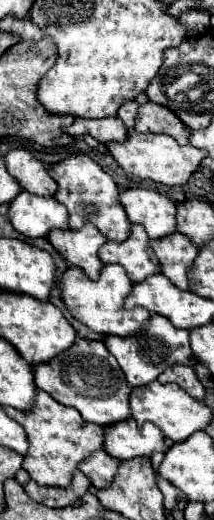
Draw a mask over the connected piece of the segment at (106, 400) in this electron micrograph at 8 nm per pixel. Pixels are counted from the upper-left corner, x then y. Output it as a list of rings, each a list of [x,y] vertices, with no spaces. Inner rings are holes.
[[[77,338],[71,350],[65,350],[65,354],[53,358],[47,364],[39,364],[39,368],[35,366],[35,384],[47,394],[51,394],[59,404],[77,408],[87,422],[109,426],[131,418],[131,386],[127,384],[123,370],[119,368],[117,360],[107,352],[103,342],[89,342]]]

